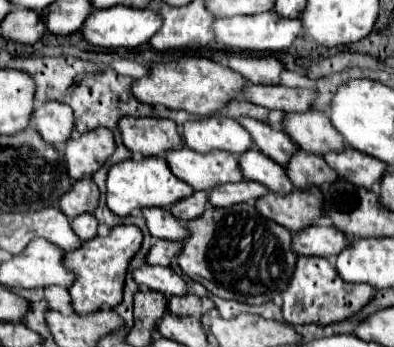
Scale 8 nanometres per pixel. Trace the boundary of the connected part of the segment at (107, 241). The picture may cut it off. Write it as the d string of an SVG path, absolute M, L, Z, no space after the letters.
M118 225L110 231L108 237L94 237L92 241L82 243L80 249L66 253L64 263L76 275L76 281L70 287L72 305L76 313L90 315L94 311L100 311L102 307L114 309L116 305L122 303L126 271L140 247L142 247L142 231L136 225Z

